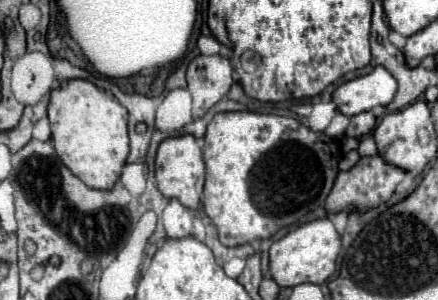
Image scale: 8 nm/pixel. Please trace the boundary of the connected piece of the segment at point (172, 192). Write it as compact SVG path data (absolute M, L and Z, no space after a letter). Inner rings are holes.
M176 136L176 138L166 138L156 156L156 184L162 196L166 198L176 198L182 202L186 208L196 210L200 206L202 198L202 188L204 188L204 160L202 160L202 150L196 144L194 136Z

